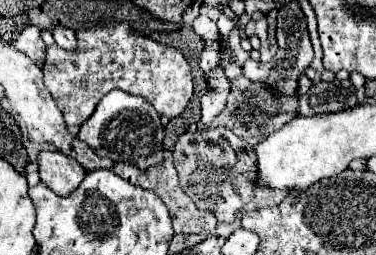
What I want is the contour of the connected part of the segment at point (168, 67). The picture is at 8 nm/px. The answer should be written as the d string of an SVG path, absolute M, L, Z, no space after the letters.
M114 20L78 28L76 38L78 50L66 52L58 46L46 46L42 66L44 84L64 114L68 126L80 126L94 112L100 98L114 88L148 98L158 114L168 118L176 118L184 112L192 98L192 74L190 64L180 50L158 44L150 38L140 38L140 34L132 30L130 22Z

